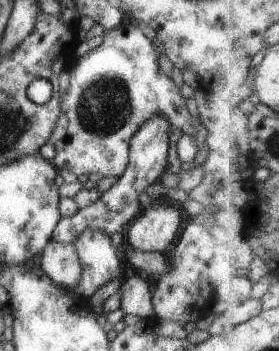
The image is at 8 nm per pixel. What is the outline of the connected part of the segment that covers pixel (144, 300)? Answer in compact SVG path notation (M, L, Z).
M141 273L128 277L123 281L119 292L121 293L121 304L124 314L138 315L141 318L155 318L152 293L148 288L147 276Z

